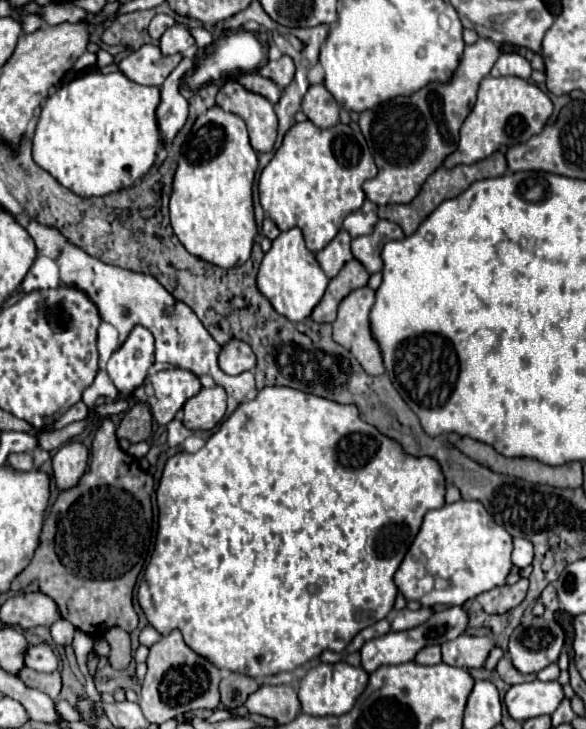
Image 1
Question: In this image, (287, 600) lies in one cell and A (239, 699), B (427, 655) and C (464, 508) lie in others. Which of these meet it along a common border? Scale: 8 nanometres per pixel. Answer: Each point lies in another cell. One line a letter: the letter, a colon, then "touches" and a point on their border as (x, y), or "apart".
A: touches (245, 674)
B: apart
C: touches (410, 545)

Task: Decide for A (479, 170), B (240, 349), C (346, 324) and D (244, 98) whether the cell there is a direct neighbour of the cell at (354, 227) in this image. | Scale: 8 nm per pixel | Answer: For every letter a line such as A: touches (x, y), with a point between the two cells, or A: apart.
A: touches (377, 212)
B: apart
C: apart
D: apart

